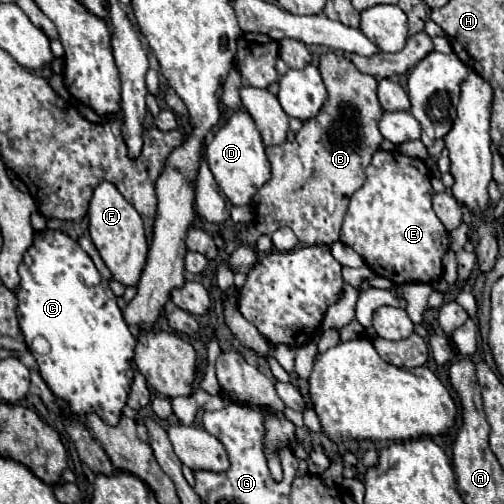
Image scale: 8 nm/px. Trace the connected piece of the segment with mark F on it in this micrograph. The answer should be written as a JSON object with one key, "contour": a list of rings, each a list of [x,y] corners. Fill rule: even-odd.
{"contour":[[[101,182],[89,202],[89,234],[113,278],[123,286],[137,286],[147,258],[143,220],[111,182]]]}

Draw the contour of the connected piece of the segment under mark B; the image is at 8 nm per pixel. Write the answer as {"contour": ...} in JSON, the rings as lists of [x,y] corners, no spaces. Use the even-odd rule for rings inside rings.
{"contour":[[[335,52],[321,56],[319,70],[327,84],[327,104],[323,112],[303,122],[295,142],[287,140],[285,144],[265,148],[273,172],[271,180],[253,198],[257,222],[241,232],[247,244],[255,244],[257,236],[271,234],[279,226],[289,226],[303,244],[335,244],[349,198],[363,186],[367,178],[365,170],[383,142],[377,128],[383,116],[377,100],[377,80],[369,74],[361,74],[343,54]]]}

